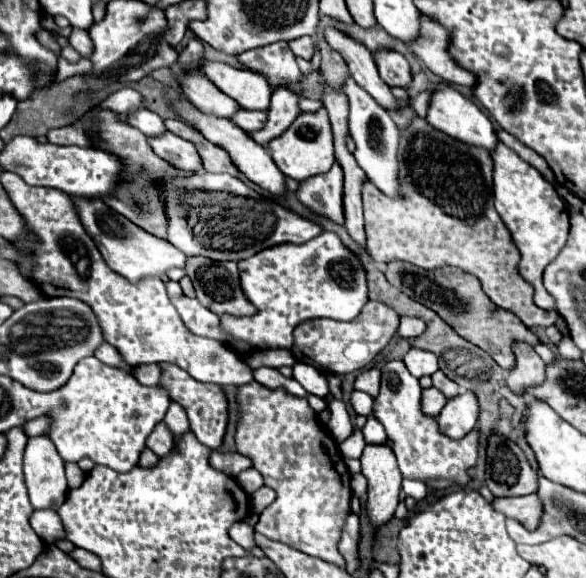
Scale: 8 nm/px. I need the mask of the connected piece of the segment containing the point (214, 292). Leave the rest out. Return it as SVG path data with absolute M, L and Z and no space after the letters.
M191 256L187 258L185 264L185 272L191 278L195 292L197 292L197 300L209 308L211 312L215 312L217 316L229 314L229 316L251 316L255 314L255 306L251 302L247 302L241 284L239 284L239 272L237 272L237 264L235 262L215 262L203 256Z

